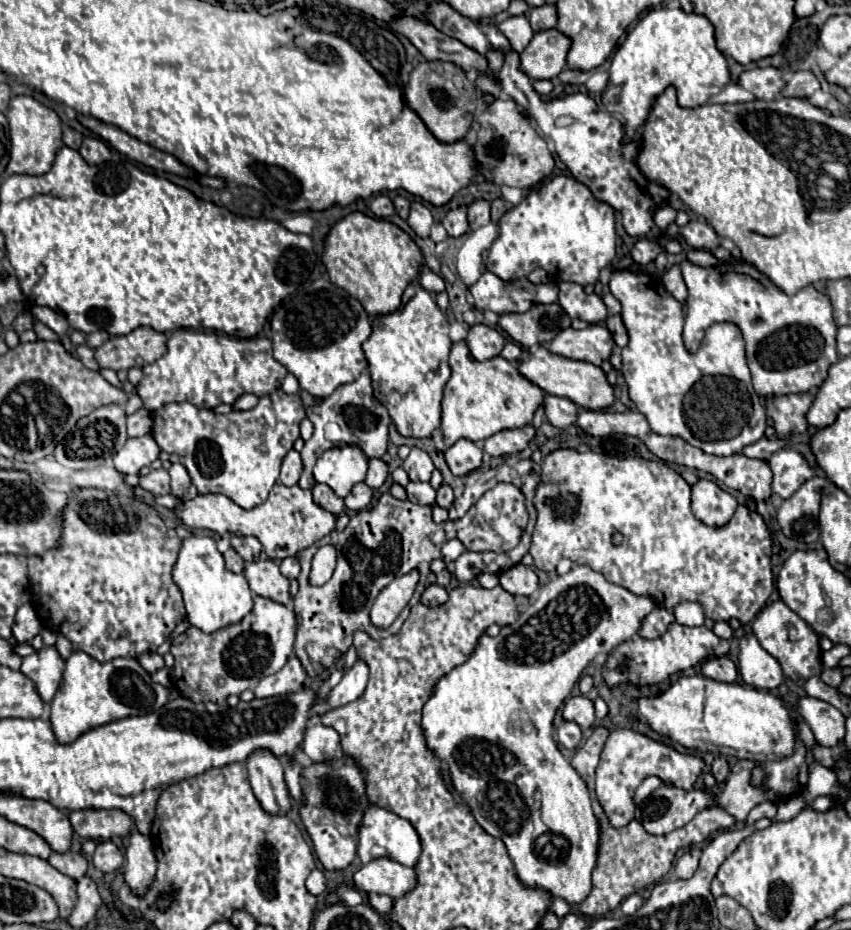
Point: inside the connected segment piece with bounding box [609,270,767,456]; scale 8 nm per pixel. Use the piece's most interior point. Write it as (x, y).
(706, 398)

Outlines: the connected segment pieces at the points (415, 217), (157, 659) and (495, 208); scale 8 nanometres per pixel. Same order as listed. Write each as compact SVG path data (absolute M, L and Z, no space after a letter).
M413 202L407 222L415 230L417 236L427 238L429 232L431 232L431 226L433 226L433 216L431 216L429 208L425 208L421 202Z
M149 652L143 654L143 656L139 656L139 662L143 664L143 668L145 668L149 674L165 666L165 662L163 662L161 656L157 656L157 654L149 654Z
M503 198L493 200L493 202L491 202L491 222L493 222L493 224L499 224L501 216L503 216L505 212L509 212L511 208L513 208L513 204L507 202L507 200L503 200Z

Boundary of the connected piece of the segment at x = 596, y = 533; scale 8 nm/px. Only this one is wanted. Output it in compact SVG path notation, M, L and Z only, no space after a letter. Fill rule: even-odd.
M555 450L551 452L545 460L543 460L543 474L541 474L541 482L539 488L535 492L533 504L537 508L537 522L535 522L535 530L533 530L533 540L531 540L531 556L535 560L535 566L543 572L553 572L557 562L561 558L569 558L577 564L587 564L593 570L601 572L609 582L619 584L623 588L627 588L629 592L637 594L637 596L647 596L653 598L657 606L673 612L673 608L685 600L691 602L699 602L703 604L705 616L713 618L715 622L719 620L731 620L737 618L741 624L749 624L751 620L755 620L755 616L765 608L775 584L773 584L773 572L771 564L772 555L772 538L770 531L767 530L763 518L757 512L751 512L745 506L739 506L739 516L735 514L731 518L731 522L723 528L713 528L713 526L705 526L701 520L695 518L695 514L691 512L691 486L681 478L681 474L677 474L673 468L669 468L665 462L653 462L653 460L645 460L641 456L612 456L598 452L577 452L577 450ZM621 532L623 534L623 542L619 546L613 544L613 534Z

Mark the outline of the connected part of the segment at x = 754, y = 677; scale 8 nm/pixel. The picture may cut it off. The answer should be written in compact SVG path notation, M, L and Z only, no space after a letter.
M745 634L741 638L739 672L743 682L753 688L773 690L783 682L783 670L779 662L761 648L753 634Z

